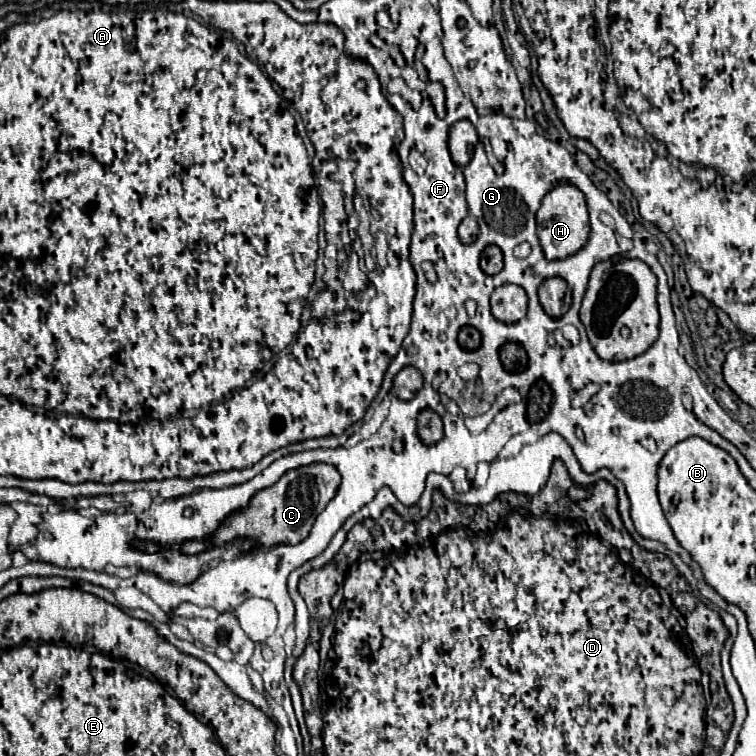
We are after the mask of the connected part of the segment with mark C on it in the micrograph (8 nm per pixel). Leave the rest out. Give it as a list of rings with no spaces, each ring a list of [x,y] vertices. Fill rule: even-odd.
[[[312,463],[312,465],[292,469],[284,473],[272,487],[260,489],[250,499],[250,505],[230,513],[226,521],[214,531],[212,539],[182,543],[182,553],[196,555],[210,547],[220,547],[238,539],[252,539],[256,545],[262,545],[262,547],[296,545],[310,535],[310,529],[316,517],[324,511],[328,501],[336,495],[338,487],[340,487],[340,473],[332,465]]]

